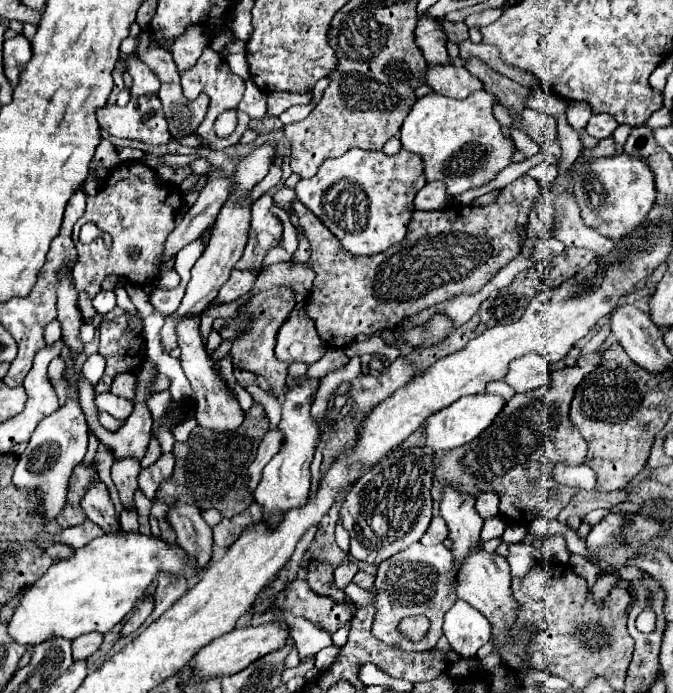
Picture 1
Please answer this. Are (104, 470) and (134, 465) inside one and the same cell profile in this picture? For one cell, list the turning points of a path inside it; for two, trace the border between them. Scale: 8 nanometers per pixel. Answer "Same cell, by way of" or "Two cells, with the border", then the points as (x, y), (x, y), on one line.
Two cells, with the border (115, 461), (114, 465), (112, 466), (112, 480), (114, 481), (116, 488), (118, 488), (120, 502), (122, 502), (122, 506), (124, 506), (124, 508)

